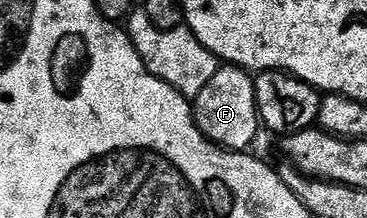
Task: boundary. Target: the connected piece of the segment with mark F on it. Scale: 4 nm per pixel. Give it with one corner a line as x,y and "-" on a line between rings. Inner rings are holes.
230,64
220,65
219,70
201,88
201,92
193,100
195,122
199,130
210,142
225,150
247,152
252,149
255,137
261,131
259,113
255,103
255,78
248,71
240,70

